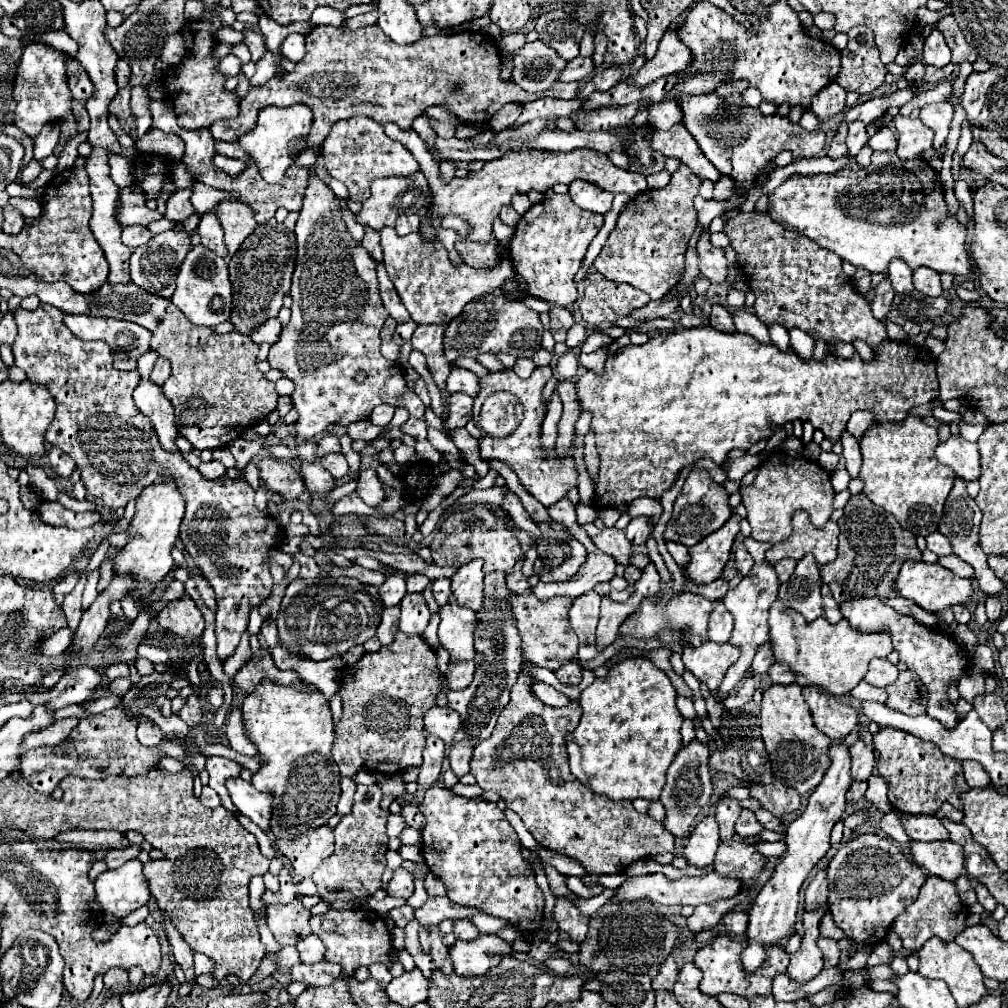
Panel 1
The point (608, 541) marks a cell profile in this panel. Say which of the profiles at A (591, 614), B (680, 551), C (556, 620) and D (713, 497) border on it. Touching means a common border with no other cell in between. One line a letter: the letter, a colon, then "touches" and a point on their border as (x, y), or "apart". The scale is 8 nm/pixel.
A: apart
B: apart
C: apart
D: apart

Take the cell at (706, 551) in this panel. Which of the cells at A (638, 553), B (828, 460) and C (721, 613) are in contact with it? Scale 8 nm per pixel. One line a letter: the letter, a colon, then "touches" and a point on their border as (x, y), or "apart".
A: apart
B: apart
C: apart

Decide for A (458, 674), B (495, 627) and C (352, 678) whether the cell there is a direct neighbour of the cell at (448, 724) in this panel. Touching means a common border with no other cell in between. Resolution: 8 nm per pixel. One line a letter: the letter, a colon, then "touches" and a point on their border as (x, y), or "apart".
A: apart
B: touches (457, 712)
C: touches (423, 717)

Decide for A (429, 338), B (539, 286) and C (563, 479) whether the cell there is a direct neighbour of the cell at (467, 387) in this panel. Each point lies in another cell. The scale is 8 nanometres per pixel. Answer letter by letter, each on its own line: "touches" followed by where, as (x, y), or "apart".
A: touches (446, 381)
B: apart
C: touches (479, 388)

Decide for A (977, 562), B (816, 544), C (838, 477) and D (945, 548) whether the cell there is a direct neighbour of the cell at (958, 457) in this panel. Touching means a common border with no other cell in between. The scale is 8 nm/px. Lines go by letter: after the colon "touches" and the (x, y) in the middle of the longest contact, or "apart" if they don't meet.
A: touches (961, 478)
B: apart
C: apart
D: apart

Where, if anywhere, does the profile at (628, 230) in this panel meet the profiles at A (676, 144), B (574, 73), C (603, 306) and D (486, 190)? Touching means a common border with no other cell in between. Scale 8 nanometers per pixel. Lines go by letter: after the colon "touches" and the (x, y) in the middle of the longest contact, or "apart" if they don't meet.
A: touches (691, 170)
B: apart
C: touches (624, 283)
D: touches (640, 193)

